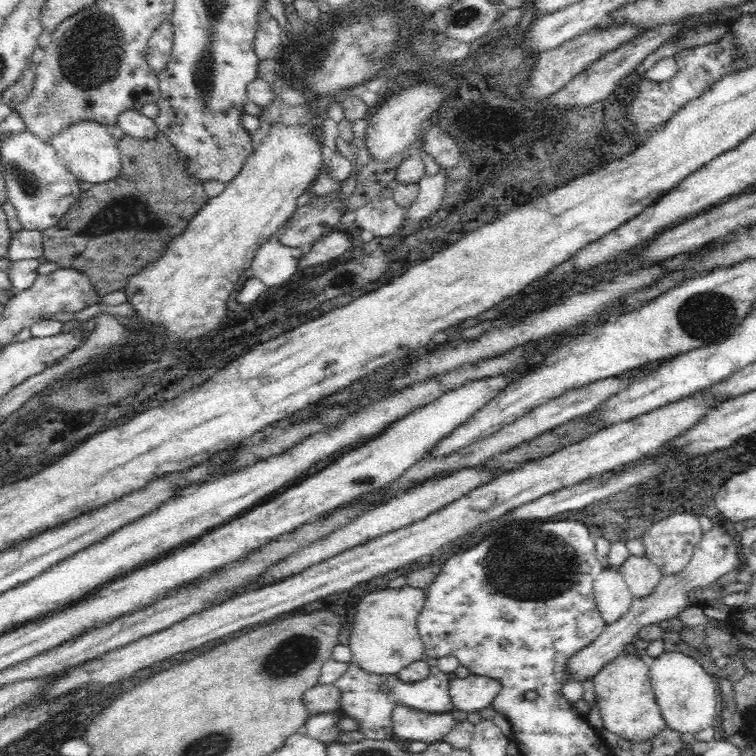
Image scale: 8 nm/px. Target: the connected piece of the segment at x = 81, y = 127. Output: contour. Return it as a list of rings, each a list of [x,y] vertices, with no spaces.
[[[80,120],[70,124],[58,134],[50,138],[62,164],[74,175],[76,179],[90,182],[93,185],[109,182],[119,175],[121,171],[121,152],[116,141],[105,124],[94,120]]]

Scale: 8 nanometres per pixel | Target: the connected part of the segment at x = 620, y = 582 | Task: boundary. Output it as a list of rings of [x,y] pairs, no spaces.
[[[605,565],[593,583],[596,604],[606,624],[616,622],[628,612],[634,596],[618,569]]]

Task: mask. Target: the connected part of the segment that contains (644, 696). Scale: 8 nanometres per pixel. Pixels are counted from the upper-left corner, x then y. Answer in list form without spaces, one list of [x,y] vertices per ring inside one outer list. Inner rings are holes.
[[[621,654],[606,664],[594,677],[595,700],[600,707],[604,728],[629,742],[654,739],[666,727],[649,676],[649,661]]]

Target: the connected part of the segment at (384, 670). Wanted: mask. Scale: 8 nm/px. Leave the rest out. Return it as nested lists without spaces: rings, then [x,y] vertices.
[[[415,586],[386,588],[366,594],[358,602],[354,628],[350,634],[351,663],[367,674],[392,676],[406,666],[423,660],[425,644],[417,629],[417,620],[425,605],[426,589]]]

